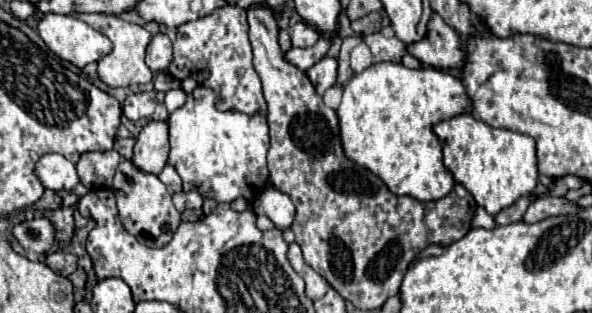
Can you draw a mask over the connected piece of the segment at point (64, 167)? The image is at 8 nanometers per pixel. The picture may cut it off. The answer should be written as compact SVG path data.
M60 153L42 155L34 165L34 173L40 179L42 187L52 191L60 191L60 189L72 191L80 181L74 163L62 157Z

